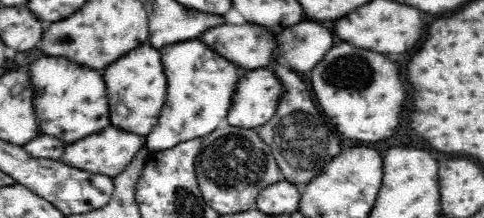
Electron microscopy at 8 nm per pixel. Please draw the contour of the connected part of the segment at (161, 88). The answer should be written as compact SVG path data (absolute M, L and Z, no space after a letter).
M151 46L135 48L133 52L127 52L125 56L121 56L121 60L117 60L109 68L105 68L103 76L105 76L105 84L107 84L110 108L117 106L119 100L125 100L125 104L131 110L131 116L127 120L117 116L115 110L110 110L110 124L143 138L147 137L157 126L159 114L161 114L161 108L163 108L167 96L167 78L165 78L159 50L155 50Z

